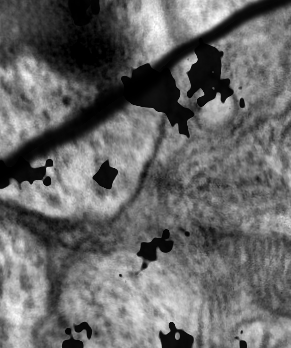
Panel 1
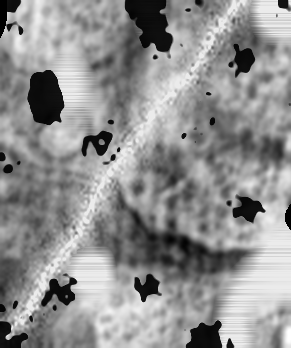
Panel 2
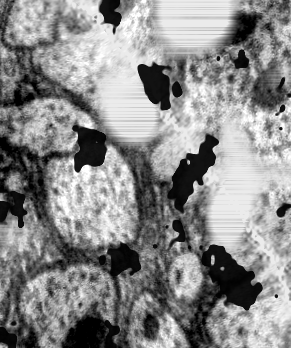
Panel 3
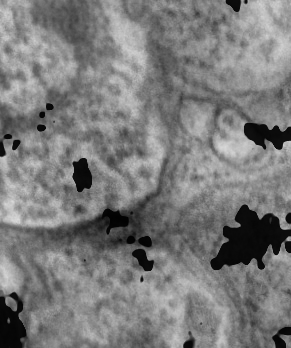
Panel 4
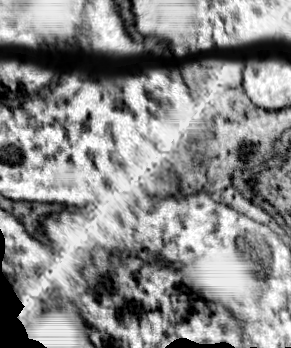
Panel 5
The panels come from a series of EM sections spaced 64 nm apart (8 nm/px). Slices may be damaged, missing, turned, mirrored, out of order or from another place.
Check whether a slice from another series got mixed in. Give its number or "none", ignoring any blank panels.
3

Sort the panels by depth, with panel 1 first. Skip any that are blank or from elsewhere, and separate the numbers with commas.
1, 2, 4, 5

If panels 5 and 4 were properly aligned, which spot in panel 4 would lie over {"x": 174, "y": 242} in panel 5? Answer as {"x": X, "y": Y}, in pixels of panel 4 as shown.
{"x": 133, "y": 281}

